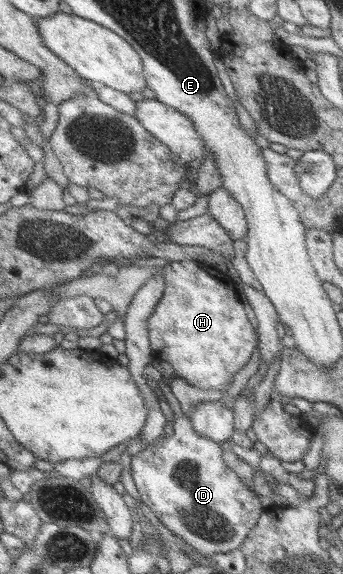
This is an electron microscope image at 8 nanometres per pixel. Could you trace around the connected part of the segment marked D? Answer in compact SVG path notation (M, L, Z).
M161 381L158 388L173 412L173 434L161 437L149 448L132 449L130 471L139 494L138 502L145 504L167 530L204 557L240 549L247 533L258 522L259 515L265 508L261 507L257 494L244 485L236 472L224 465L219 443L199 436L191 428L188 415L181 413L168 384Z

